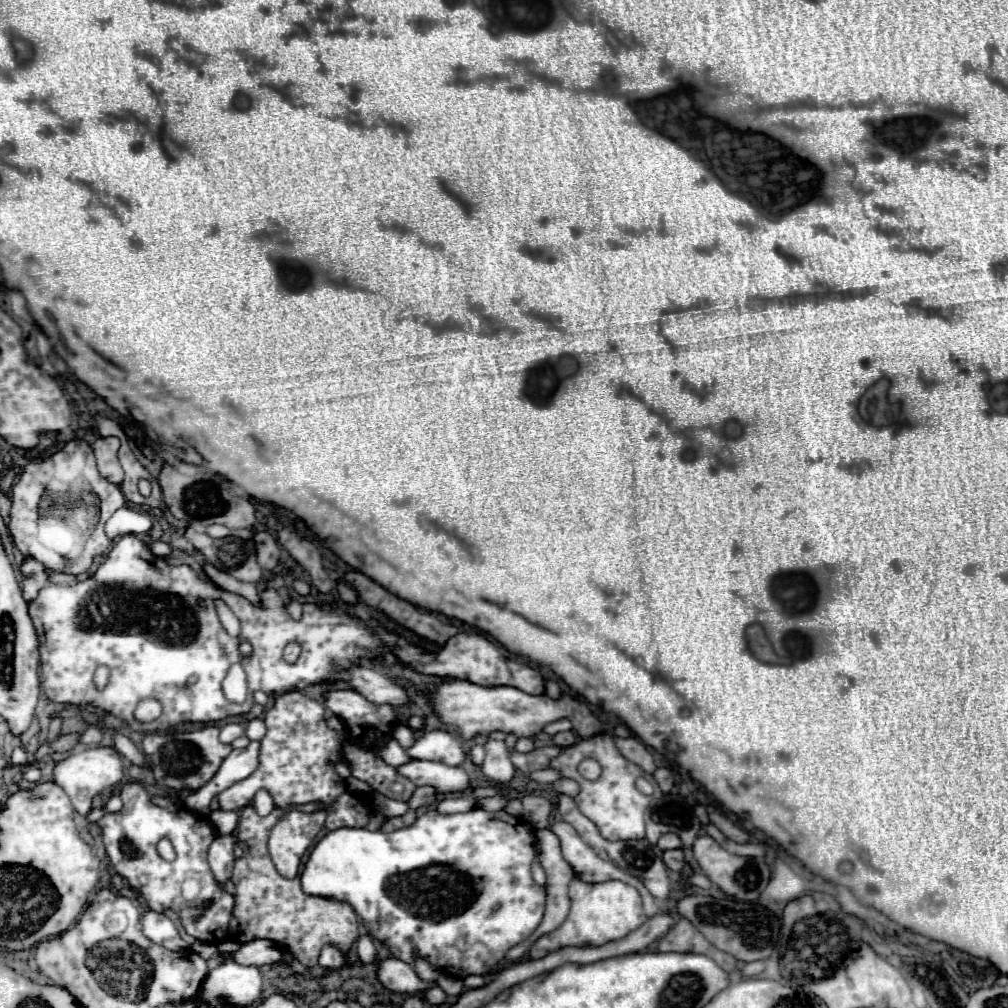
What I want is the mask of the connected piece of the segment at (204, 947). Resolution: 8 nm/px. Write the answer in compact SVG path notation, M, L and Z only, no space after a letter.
M196 941L194 945L192 945L192 951L194 953L198 953L200 957L204 957L204 959L210 959L218 949L214 947L214 945L210 945L210 943L204 943L204 941Z

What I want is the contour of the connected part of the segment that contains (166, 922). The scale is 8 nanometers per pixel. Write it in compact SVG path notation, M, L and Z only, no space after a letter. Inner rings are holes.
M146 911L142 915L142 931L150 941L154 941L154 943L158 943L158 945L162 945L162 947L166 947L170 951L186 949L186 945L180 939L174 923L164 913Z

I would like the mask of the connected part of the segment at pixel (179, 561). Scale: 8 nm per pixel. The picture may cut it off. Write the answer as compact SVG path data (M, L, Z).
M172 549L172 553L170 553L166 559L168 559L170 565L190 565L196 573L200 573L202 577L208 579L206 571L202 569L202 563L200 563L200 561L196 559L196 555L192 555L192 553L186 553L186 551L182 551L182 549Z

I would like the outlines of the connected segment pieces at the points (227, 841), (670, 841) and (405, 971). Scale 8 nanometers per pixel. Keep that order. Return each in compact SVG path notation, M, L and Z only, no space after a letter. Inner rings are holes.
M218 835L208 849L210 869L220 885L224 885L224 881L228 881L232 875L232 865L234 865L232 845L234 845L232 835Z
M666 833L666 835L662 835L660 841L658 841L658 849L660 849L660 851L678 849L678 847L682 847L682 843L680 843L680 837L674 835L674 833Z
M386 957L386 959L378 959L376 961L376 979L388 987L390 991L396 993L420 993L426 987L430 987L432 983L424 983L416 971L404 963L398 961L396 957Z

